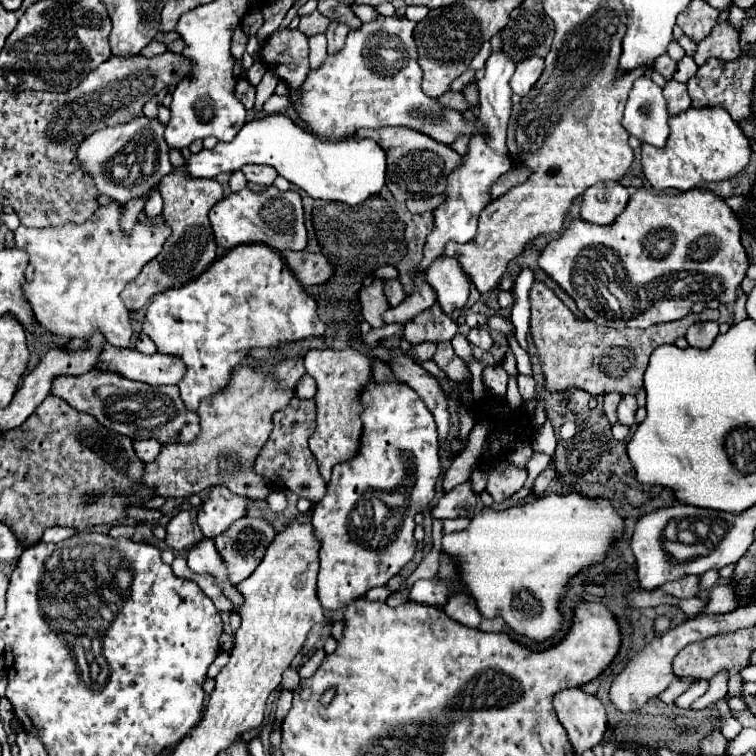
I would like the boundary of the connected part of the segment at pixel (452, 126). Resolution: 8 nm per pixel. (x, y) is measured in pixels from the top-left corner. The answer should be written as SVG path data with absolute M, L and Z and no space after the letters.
M376 16L374 22L350 30L344 48L308 72L300 86L300 100L292 102L292 106L312 134L326 140L344 140L360 128L402 126L452 146L456 138L470 138L478 130L478 116L466 120L462 112L446 108L422 92L414 26L416 22L406 16Z

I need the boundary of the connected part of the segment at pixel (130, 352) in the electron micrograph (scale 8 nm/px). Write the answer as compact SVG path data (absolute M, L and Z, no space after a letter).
M110 344L102 346L102 354L94 364L96 370L106 370L122 374L130 380L146 382L152 386L158 384L178 384L184 374L184 366L174 356L152 354L146 356L134 348L114 348Z

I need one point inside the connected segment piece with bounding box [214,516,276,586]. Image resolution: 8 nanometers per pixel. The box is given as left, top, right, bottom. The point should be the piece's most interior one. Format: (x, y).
(242, 547)

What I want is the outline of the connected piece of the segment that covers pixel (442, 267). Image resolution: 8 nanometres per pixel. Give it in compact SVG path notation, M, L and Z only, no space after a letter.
M436 258L436 262L432 262L426 272L426 280L436 290L438 304L442 306L444 314L452 314L454 310L466 306L470 282L454 258Z

